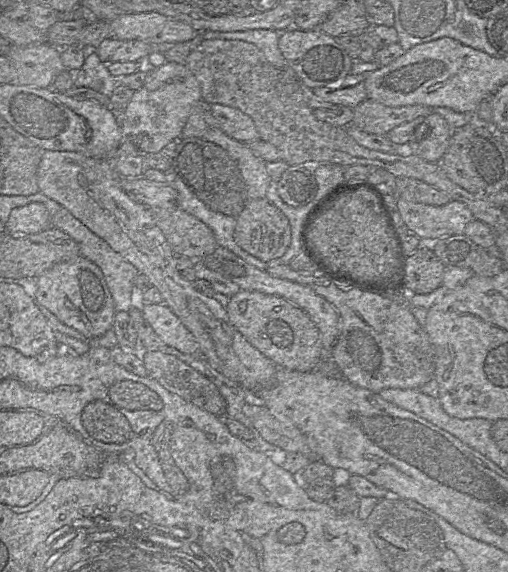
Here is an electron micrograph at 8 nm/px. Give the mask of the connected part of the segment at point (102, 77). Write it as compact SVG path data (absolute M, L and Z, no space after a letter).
M96 51L90 54L81 70L71 71L75 87L85 87L109 98L118 86L118 80L110 74L108 65L102 62Z

